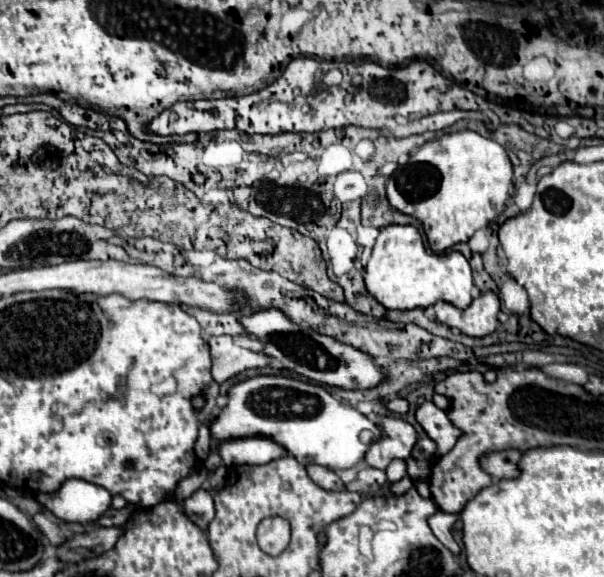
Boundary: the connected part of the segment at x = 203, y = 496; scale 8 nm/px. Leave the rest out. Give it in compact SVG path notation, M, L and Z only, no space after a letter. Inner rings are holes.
M200 488L198 492L194 492L190 498L182 500L182 506L186 510L186 514L192 518L194 524L198 524L200 528L208 528L210 520L214 518L214 502L212 502L212 494L204 488Z

